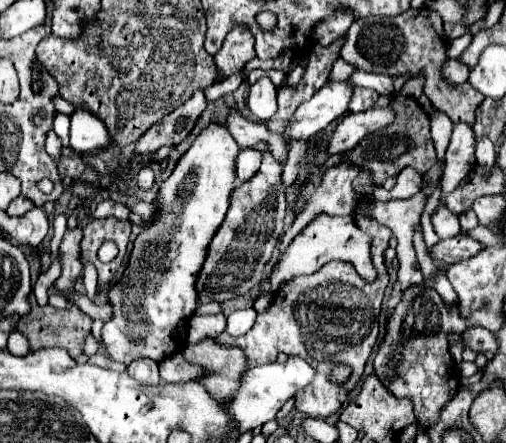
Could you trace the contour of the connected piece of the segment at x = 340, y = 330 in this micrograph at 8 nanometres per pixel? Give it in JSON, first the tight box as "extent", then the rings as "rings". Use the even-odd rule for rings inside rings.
{"extent":[216,214,392,418],"rings":[[[356,214],[356,224],[372,236],[372,262],[378,270],[376,282],[366,284],[350,262],[328,262],[318,272],[298,276],[280,286],[274,294],[272,306],[264,314],[258,314],[254,326],[244,336],[230,338],[226,332],[222,332],[216,340],[222,346],[238,346],[246,354],[248,366],[276,362],[280,352],[286,356],[300,356],[310,362],[310,366],[316,370],[314,382],[294,396],[294,408],[310,418],[328,418],[340,410],[356,382],[362,378],[364,366],[378,340],[378,316],[384,290],[388,286],[388,270],[382,252],[388,248],[392,232],[374,220],[362,218],[362,214]],[[340,362],[352,366],[352,376],[346,384],[336,386],[328,380],[328,376],[330,370]]]}

